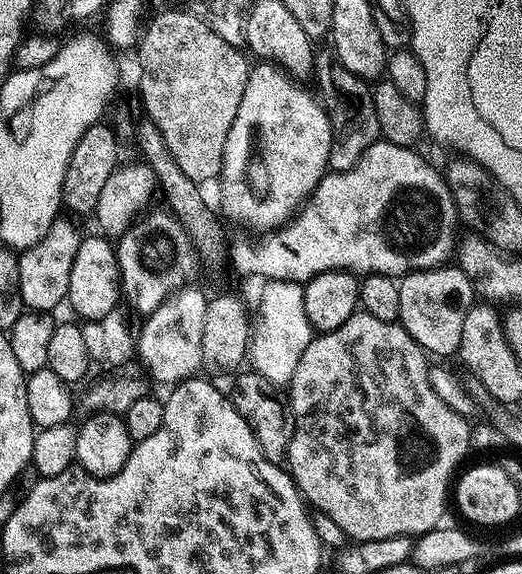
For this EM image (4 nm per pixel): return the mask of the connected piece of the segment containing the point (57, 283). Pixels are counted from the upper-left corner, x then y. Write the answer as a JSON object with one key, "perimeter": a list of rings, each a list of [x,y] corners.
{"perimeter":[[[59,216],[35,246],[18,254],[20,296],[26,310],[54,312],[61,302],[63,305],[67,301],[68,280],[72,276],[72,264],[76,261],[76,248],[80,248],[83,240],[83,235],[78,234],[69,220],[69,217]]]}

